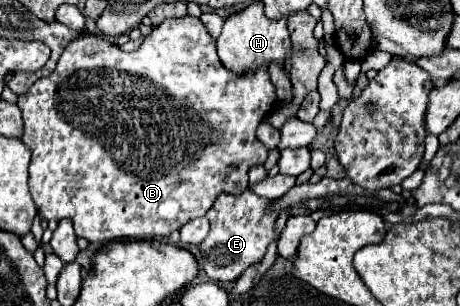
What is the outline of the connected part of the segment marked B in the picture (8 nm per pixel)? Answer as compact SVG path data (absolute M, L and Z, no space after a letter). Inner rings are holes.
M184 16L168 18L160 26L154 26L152 32L144 38L142 46L132 54L118 50L116 44L110 44L104 38L80 32L80 36L64 48L56 70L48 78L40 78L38 82L34 82L28 94L18 96L18 106L24 118L22 142L32 152L29 164L29 191L42 218L70 218L74 222L76 234L86 238L88 242L110 242L116 238L166 240L174 230L180 230L192 218L204 216L220 194L242 194L248 188L248 170L252 166L264 164L268 158L268 148L256 138L256 128L276 106L276 88L270 80L266 66L248 70L244 74L234 74L232 70L226 70L216 54L214 38L208 34L202 20L194 16Z

